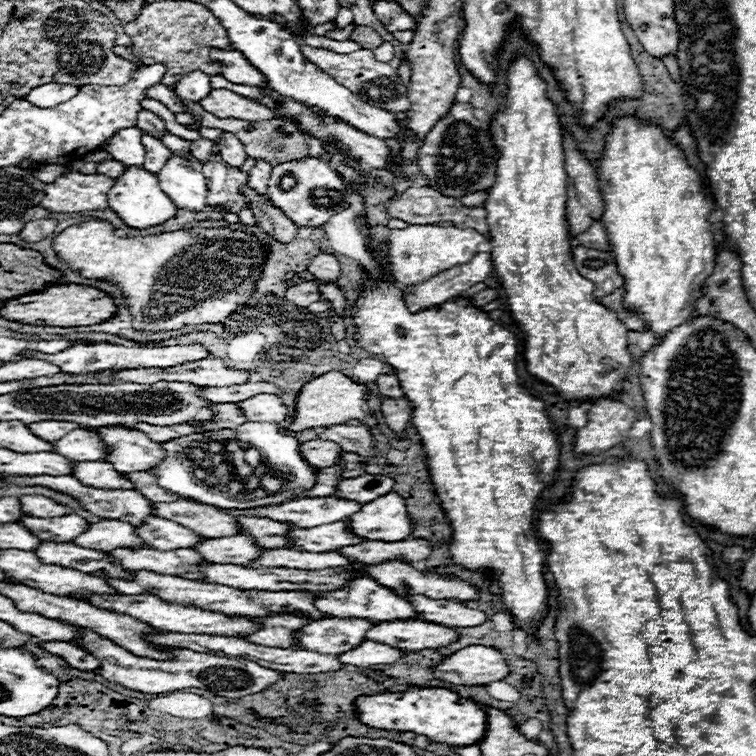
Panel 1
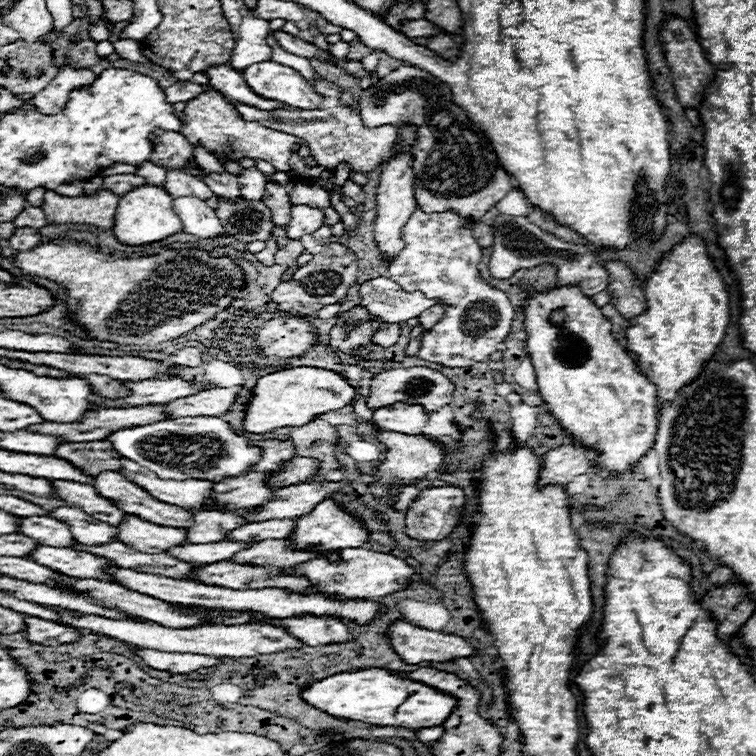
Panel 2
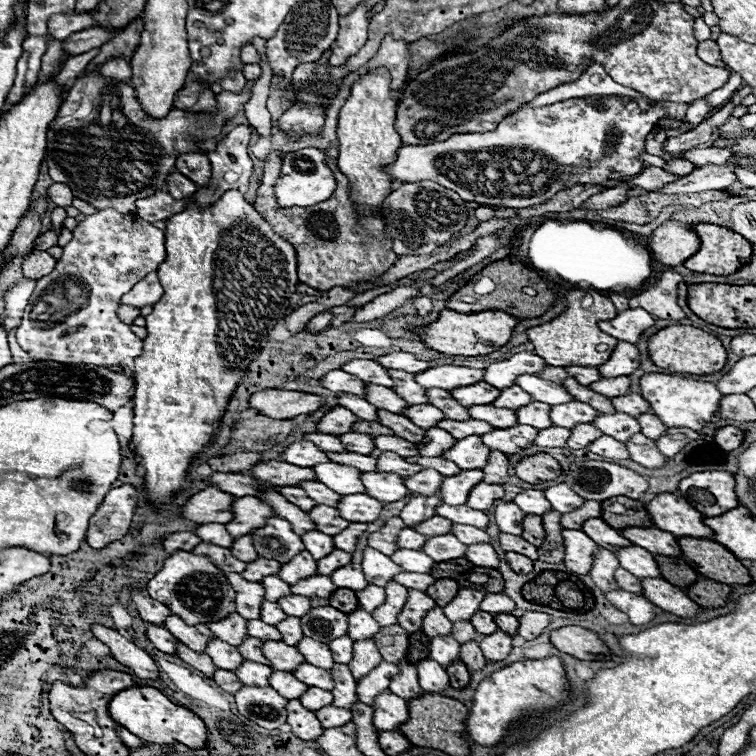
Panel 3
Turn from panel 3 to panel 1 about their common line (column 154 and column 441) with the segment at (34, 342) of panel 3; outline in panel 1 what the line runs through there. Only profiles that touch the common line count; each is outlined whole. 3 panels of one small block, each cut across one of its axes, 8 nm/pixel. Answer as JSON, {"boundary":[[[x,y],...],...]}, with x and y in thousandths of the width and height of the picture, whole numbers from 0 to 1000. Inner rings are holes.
{"boundary":[[[542,296],[534,304],[516,304],[513,307],[513,320],[516,320],[516,336],[513,336],[513,347],[516,347],[516,357],[524,368],[526,376],[534,378],[545,378],[545,376],[556,376],[563,373],[566,368],[571,368],[574,362],[616,349],[643,320],[646,315],[624,302],[603,302],[603,299],[558,299],[558,296]]]}

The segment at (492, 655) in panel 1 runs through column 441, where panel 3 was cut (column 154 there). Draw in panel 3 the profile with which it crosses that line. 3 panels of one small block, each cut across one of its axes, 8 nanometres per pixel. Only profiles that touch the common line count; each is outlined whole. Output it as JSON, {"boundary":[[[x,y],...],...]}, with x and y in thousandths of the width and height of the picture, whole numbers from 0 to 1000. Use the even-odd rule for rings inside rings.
{"boundary":[[[124,825],[124,828],[122,828],[122,836],[124,836],[124,841],[127,841],[132,849],[138,849],[138,852],[146,857],[146,865],[148,865],[159,878],[175,884],[183,897],[209,899],[212,889],[209,889],[209,881],[204,878],[204,873],[201,873],[188,857],[183,857],[177,849],[172,849],[169,844],[164,844],[156,833],[140,831],[140,828],[135,828],[135,825]]]}

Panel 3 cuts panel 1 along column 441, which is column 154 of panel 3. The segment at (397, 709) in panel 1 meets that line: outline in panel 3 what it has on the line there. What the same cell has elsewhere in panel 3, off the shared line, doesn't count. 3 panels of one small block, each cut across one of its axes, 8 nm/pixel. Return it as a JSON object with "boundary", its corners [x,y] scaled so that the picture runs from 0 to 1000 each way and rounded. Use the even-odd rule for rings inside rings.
{"boundary":[[[183,907],[183,910],[169,910],[153,918],[148,923],[146,934],[146,947],[153,958],[164,960],[172,966],[177,974],[183,974],[190,981],[201,984],[246,984],[249,989],[270,989],[272,984],[272,960],[270,955],[249,937],[228,931],[212,913],[201,907]]]}

